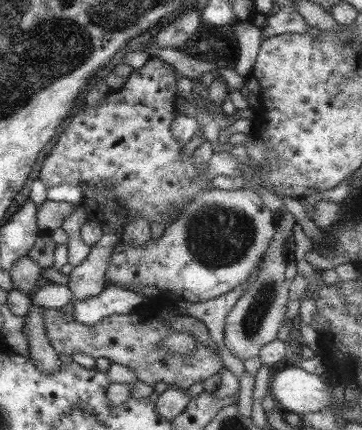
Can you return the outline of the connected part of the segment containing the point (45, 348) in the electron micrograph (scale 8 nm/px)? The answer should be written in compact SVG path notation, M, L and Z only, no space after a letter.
M32 305L24 318L27 320L25 333L28 335L28 344L30 345L29 357L34 360L41 372L52 373L59 368L61 361L57 357L58 352L51 346L46 333L45 311L44 306Z

